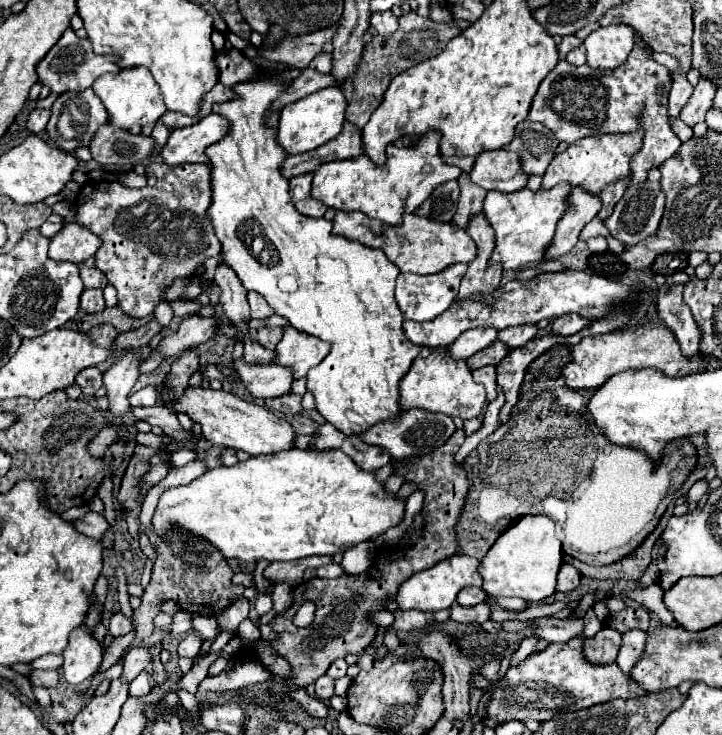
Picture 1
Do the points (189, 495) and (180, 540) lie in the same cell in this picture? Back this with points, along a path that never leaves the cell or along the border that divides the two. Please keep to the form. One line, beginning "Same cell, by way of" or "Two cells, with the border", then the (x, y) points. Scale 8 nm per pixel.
Two cells, with the border (152, 526), (154, 527), (154, 532), (161, 537), (166, 537), (172, 528), (190, 531), (210, 541), (211, 545), (217, 547), (219, 551)

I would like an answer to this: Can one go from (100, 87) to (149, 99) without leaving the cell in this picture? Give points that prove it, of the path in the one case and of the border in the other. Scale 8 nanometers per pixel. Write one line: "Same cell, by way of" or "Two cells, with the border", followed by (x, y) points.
Same cell, by way of (126, 90)

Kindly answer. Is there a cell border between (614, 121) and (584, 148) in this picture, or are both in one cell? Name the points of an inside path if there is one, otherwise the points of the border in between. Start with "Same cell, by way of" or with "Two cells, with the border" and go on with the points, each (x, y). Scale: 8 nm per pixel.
Two cells, with the border (570, 144), (583, 137), (591, 137), (591, 135), (630, 133), (631, 131), (643, 128), (643, 146), (631, 161), (630, 176)

